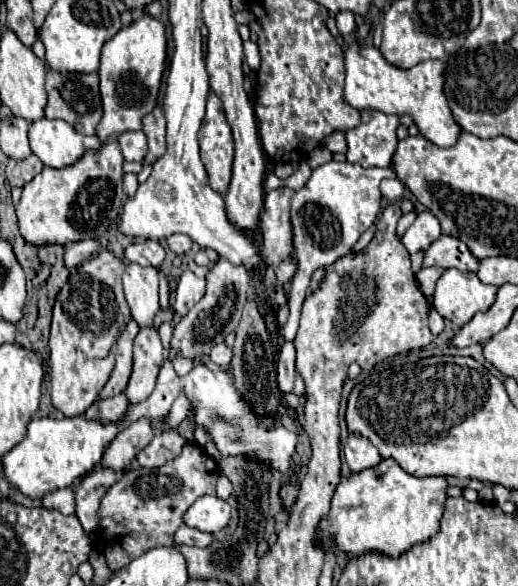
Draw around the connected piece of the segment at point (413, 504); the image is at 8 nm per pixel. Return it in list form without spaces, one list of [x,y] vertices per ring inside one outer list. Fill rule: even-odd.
[[[383,459],[377,467],[353,473],[337,485],[331,511],[321,521],[317,533],[325,549],[335,547],[349,555],[379,551],[389,557],[399,557],[403,551],[427,541],[439,531],[447,487],[445,477],[419,479],[405,473],[395,459]]]

